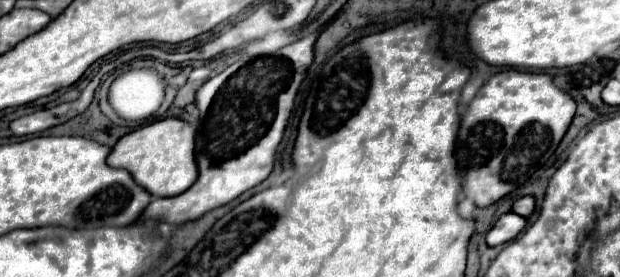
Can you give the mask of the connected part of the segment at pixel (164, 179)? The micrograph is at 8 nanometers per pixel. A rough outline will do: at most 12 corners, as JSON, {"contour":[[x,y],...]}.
{"contour":[[162,119],[124,135],[110,167],[150,195],[194,185],[197,127]]}

